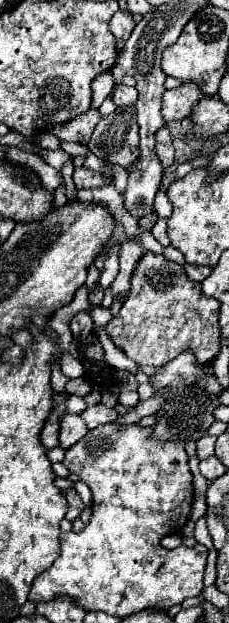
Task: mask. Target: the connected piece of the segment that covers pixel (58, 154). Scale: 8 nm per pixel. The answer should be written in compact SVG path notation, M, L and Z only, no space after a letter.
M47 150L45 154L43 154L43 158L45 158L45 162L49 162L53 168L57 168L57 170L61 170L67 162L71 162L73 158L67 154L67 152L63 152L63 150L55 150L55 152L51 152L51 150Z

